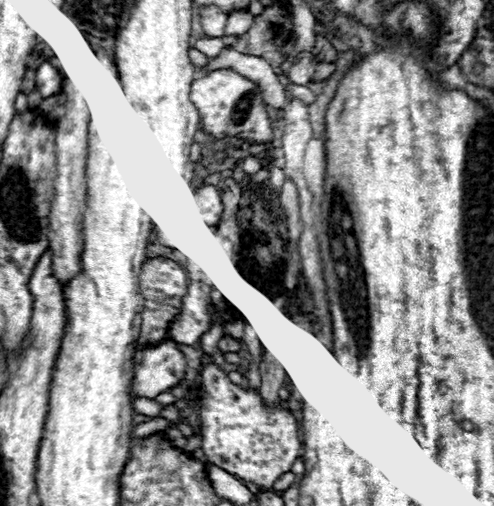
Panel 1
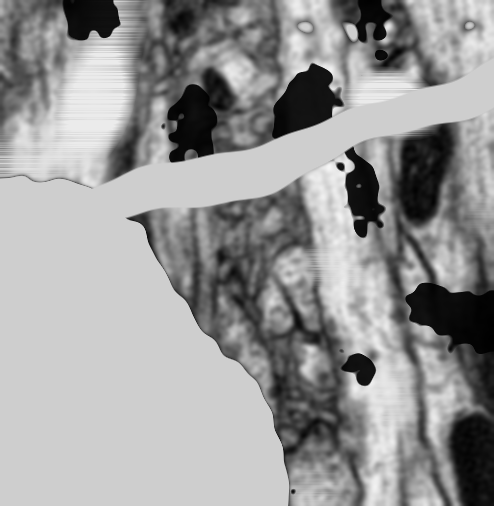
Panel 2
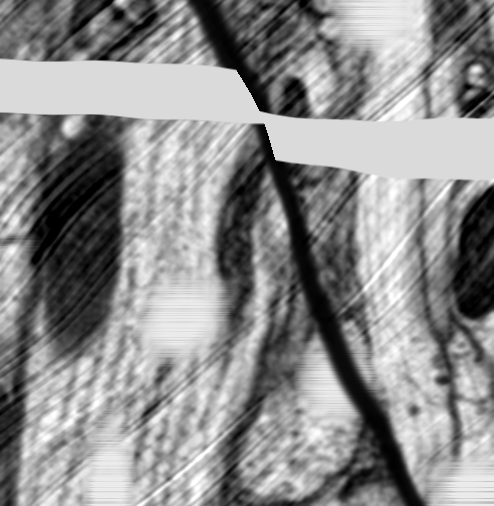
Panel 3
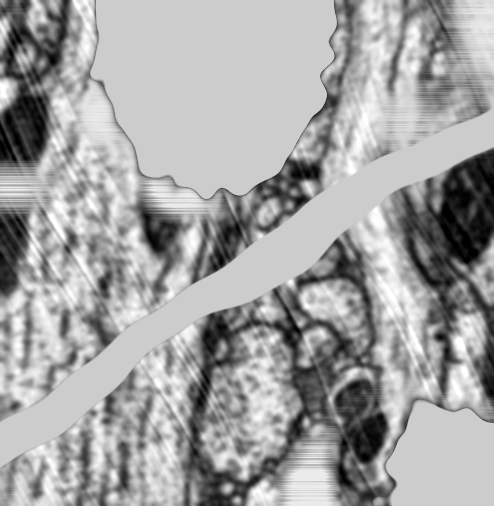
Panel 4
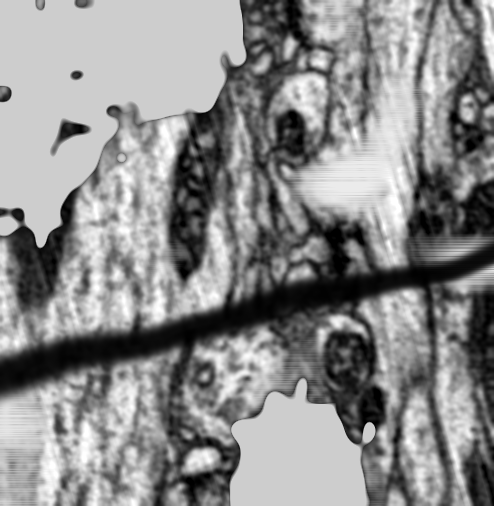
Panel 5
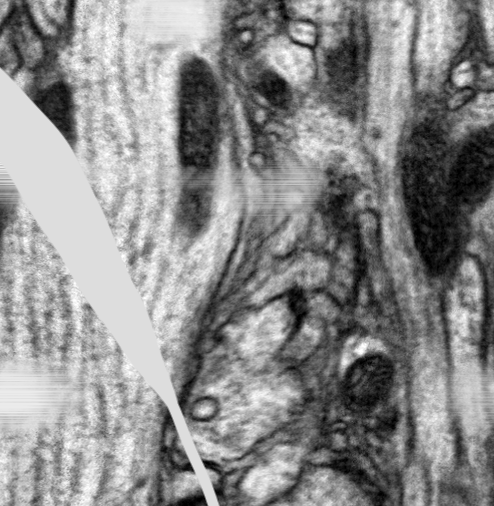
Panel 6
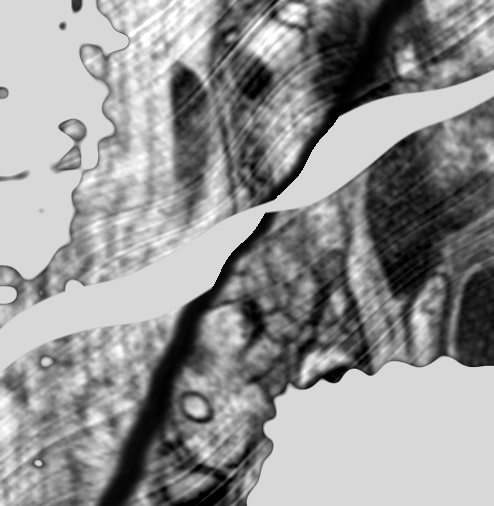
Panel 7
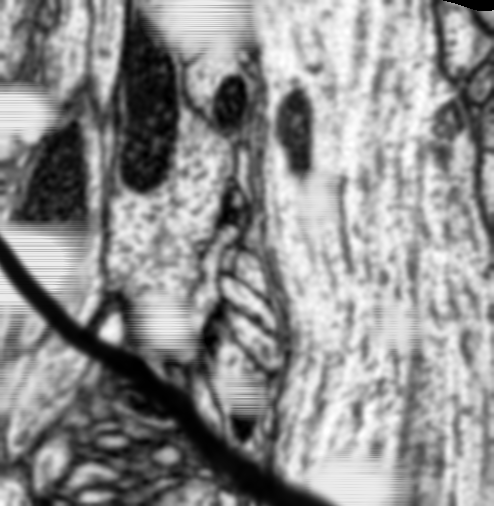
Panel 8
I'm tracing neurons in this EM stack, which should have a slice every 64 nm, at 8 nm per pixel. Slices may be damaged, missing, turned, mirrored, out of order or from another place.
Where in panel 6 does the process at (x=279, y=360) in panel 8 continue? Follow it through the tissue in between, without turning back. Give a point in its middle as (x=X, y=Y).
(x=302, y=272)

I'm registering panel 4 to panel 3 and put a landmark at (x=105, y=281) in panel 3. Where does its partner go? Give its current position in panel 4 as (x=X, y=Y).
(x=19, y=242)

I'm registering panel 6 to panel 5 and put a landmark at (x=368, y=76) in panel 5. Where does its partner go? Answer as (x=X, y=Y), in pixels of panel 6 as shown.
(x=358, y=50)

